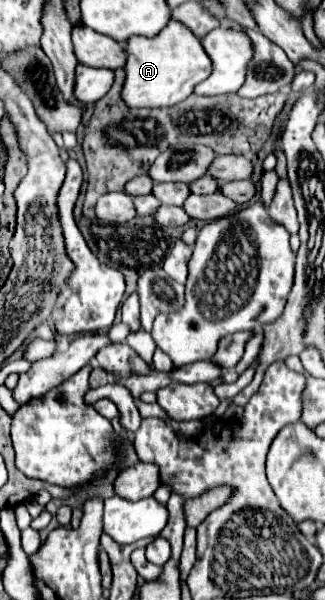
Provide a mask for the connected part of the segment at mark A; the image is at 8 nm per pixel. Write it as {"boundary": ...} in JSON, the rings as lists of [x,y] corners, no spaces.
{"boundary":[[[170,20],[168,26],[154,38],[132,36],[126,46],[126,54],[128,62],[124,66],[126,82],[122,98],[130,108],[174,106],[188,98],[194,92],[194,86],[212,72],[212,60],[208,58],[202,40],[176,20]]]}

